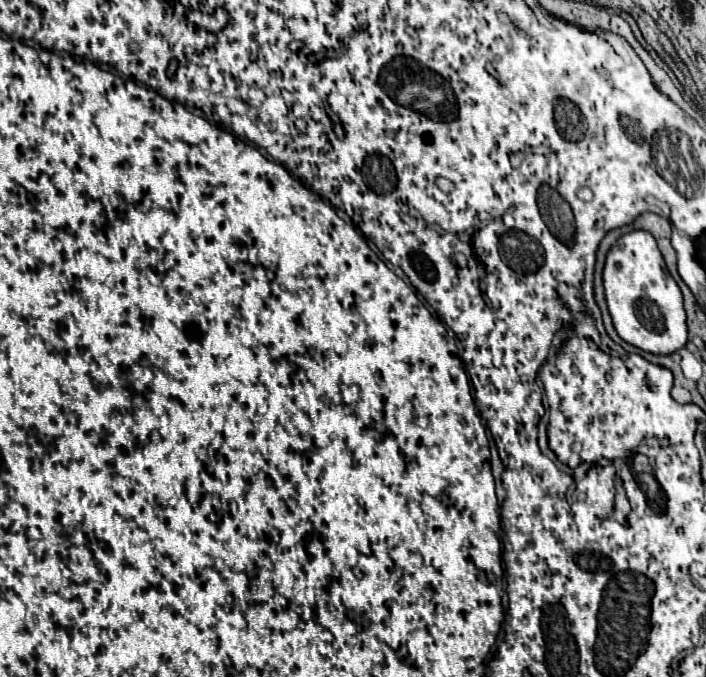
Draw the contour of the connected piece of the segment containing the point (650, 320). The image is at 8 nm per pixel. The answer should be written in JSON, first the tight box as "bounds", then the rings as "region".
{"bounds":[603,230,689,356],"region":[[[637,230],[617,240],[607,254],[603,282],[613,326],[627,344],[659,356],[675,354],[685,348],[689,334],[683,294],[677,282],[669,278],[657,242],[647,230]]]}

